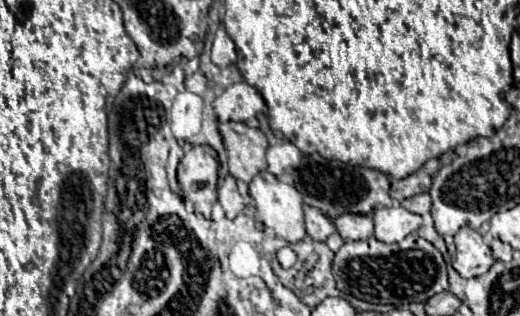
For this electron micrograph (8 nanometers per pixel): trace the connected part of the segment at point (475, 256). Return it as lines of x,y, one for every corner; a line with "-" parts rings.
465,226
455,234
453,244
449,246
449,254
453,260
453,268
463,276
463,278
475,278
485,274
493,260
491,248
485,244
483,236

